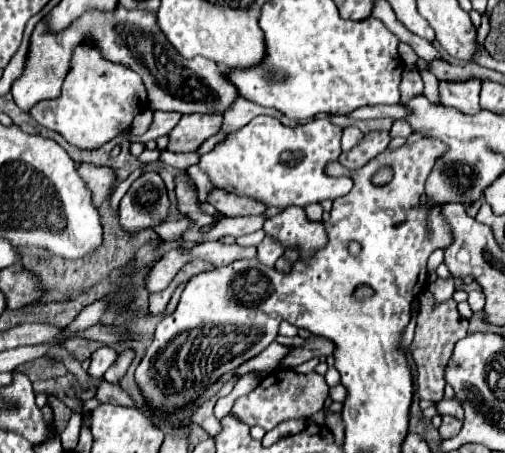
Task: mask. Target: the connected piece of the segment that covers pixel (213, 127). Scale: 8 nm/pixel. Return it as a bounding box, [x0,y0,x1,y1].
[169,115,221,151]

